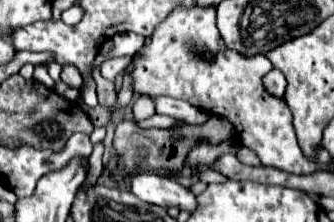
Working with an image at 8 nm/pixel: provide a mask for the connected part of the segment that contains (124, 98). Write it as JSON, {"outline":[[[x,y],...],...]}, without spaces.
{"outline":[[[124,76],[124,86],[122,86],[120,94],[118,94],[118,104],[124,108],[130,102],[132,102],[132,80],[128,76]]]}

